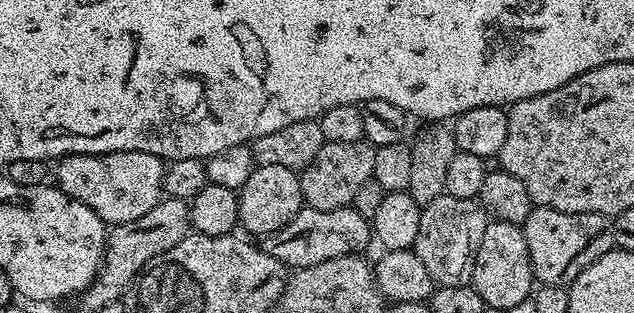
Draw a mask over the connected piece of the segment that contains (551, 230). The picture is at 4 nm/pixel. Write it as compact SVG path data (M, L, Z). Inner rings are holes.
M531 206L528 217L520 225L524 233L524 241L528 245L528 257L534 270L535 280L542 285L566 287L574 282L575 277L584 273L592 261L604 257L604 253L615 250L614 224L607 216L600 213L560 213L560 209Z

